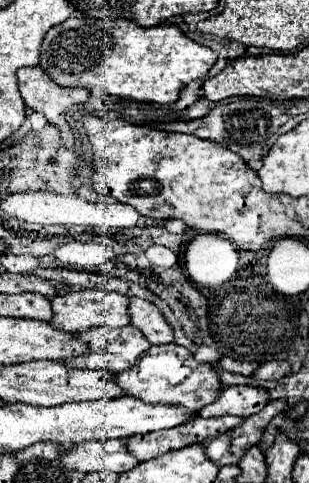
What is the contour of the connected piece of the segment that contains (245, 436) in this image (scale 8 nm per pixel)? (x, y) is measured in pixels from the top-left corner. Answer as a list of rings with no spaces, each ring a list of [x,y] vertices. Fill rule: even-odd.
[[[284,399],[270,401],[260,413],[244,419],[244,425],[240,425],[240,429],[232,429],[232,433],[224,433],[224,437],[214,437],[212,441],[204,441],[202,445],[208,457],[216,461],[218,467],[236,465],[250,447],[260,443],[268,423],[286,409],[288,403]]]

